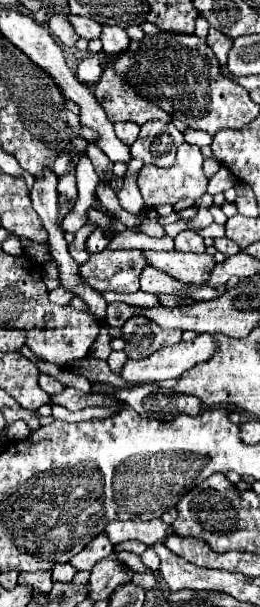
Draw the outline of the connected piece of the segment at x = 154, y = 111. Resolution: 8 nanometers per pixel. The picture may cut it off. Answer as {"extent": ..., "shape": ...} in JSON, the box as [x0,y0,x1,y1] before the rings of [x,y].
{"extent":[92,57,170,125],"shape":[[[108,57],[102,77],[92,85],[92,89],[112,123],[132,121],[136,125],[144,125],[152,119],[170,121],[170,115],[166,111],[162,111],[156,103],[140,97],[128,85],[124,73],[114,71],[114,57]]]}

